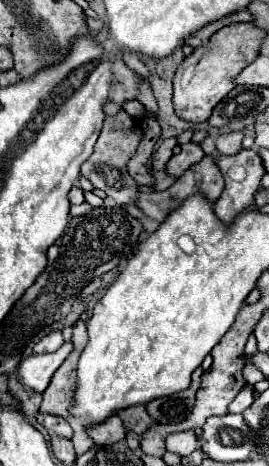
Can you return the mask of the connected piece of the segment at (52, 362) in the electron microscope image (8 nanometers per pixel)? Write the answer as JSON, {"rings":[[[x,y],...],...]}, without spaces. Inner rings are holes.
{"rings":[[[66,342],[62,348],[58,348],[54,354],[32,354],[18,366],[18,380],[32,388],[34,392],[44,392],[50,384],[52,374],[60,368],[60,364],[66,360],[66,356],[72,352],[72,344]]]}

